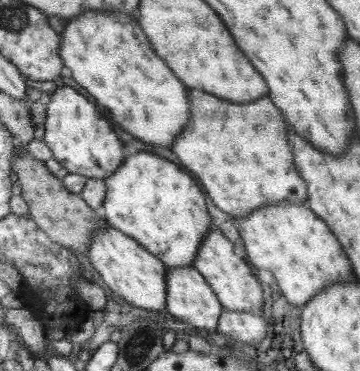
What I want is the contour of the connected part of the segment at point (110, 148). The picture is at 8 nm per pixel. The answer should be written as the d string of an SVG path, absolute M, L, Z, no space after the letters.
M59 86L50 95L46 105L44 123L44 142L53 152L53 158L61 162L71 173L83 174L88 179L99 178L103 181L113 175L123 165L123 145L111 125L101 117L97 103L93 105L85 93L73 87Z

